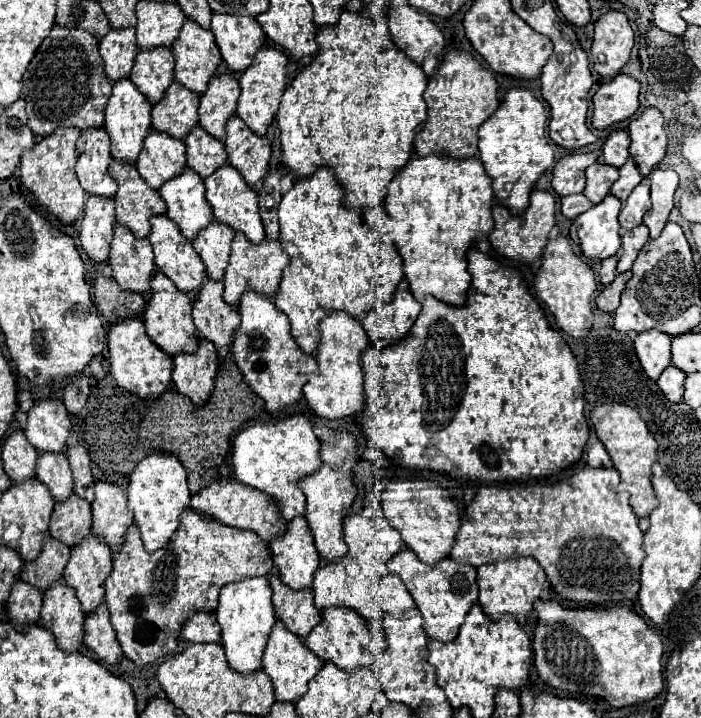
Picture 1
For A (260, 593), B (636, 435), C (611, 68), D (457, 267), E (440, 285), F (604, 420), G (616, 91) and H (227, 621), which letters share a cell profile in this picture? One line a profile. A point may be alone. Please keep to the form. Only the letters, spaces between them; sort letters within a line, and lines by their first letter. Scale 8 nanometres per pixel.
A H
B F
C
D E
G

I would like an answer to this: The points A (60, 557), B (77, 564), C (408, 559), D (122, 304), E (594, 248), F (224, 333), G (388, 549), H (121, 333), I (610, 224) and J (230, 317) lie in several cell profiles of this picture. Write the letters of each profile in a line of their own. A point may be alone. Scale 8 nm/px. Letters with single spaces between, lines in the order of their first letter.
A
B
C
D
E I
F J
G
H

